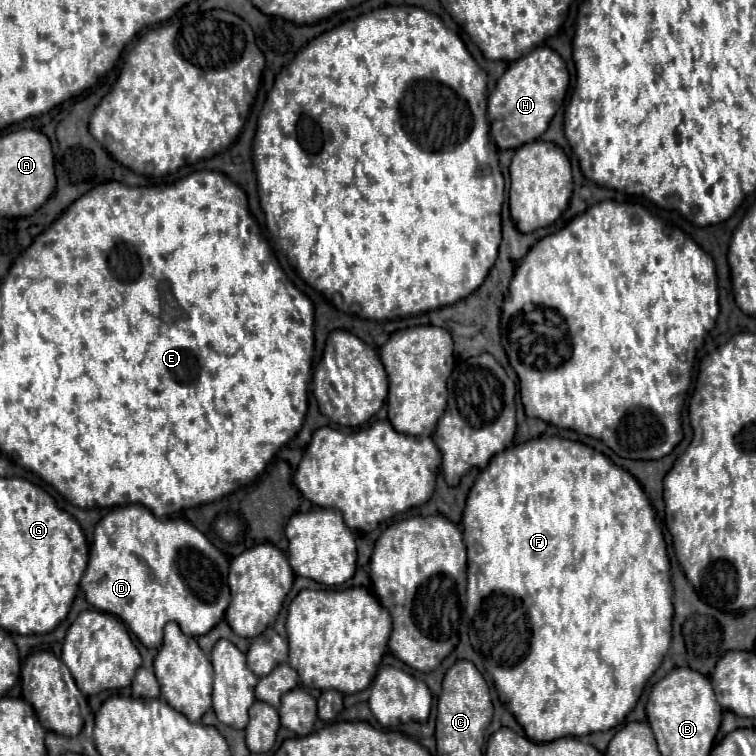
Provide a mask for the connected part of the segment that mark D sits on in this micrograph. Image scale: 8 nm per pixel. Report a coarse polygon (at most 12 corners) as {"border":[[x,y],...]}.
{"border":[[144,505],[94,531],[80,587],[144,647],[206,635],[228,559]]}

